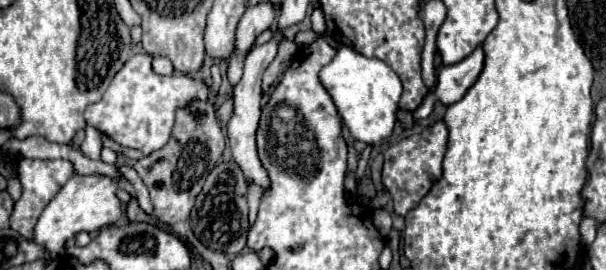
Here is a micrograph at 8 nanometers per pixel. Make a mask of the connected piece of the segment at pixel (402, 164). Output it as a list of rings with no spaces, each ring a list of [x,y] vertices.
[[[442,121],[428,127],[426,131],[412,135],[408,139],[402,139],[394,143],[384,153],[384,171],[382,171],[382,183],[390,191],[394,199],[394,211],[398,215],[406,215],[420,199],[430,191],[432,183],[440,179],[442,175],[442,157],[446,153],[448,143],[448,129]]]

